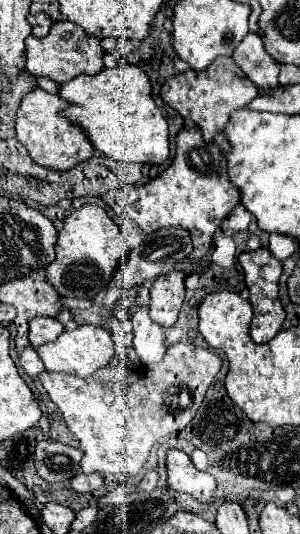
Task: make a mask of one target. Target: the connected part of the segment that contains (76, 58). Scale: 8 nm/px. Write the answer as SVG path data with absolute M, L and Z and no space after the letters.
M69 20L55 22L51 26L51 32L45 38L27 36L27 72L33 76L47 76L55 82L67 82L77 74L97 74L103 70L103 46L101 38L87 36L83 28L77 24L71 24Z

